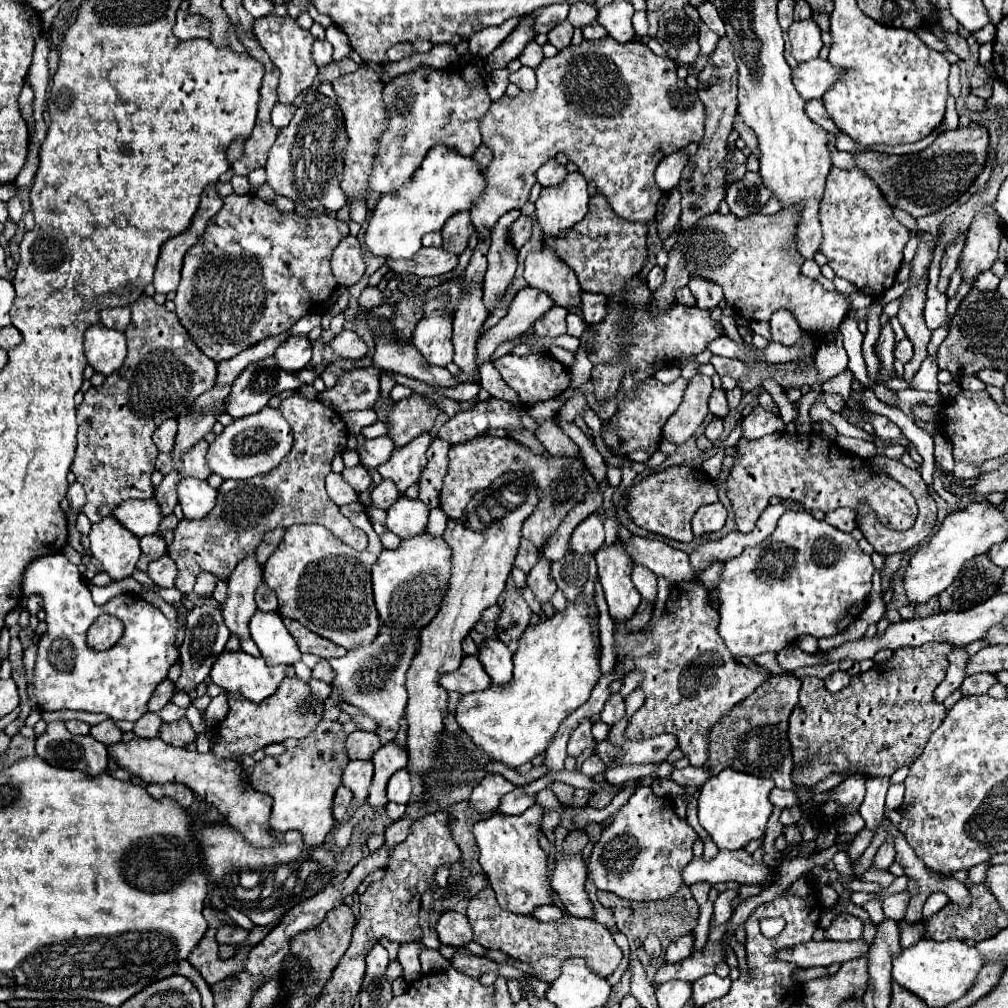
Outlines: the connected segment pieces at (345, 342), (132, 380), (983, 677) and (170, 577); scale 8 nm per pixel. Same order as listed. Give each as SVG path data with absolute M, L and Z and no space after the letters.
M343 330L341 334L337 334L329 346L333 348L333 352L341 358L351 358L351 360L357 360L357 358L363 358L369 350L365 346L365 342L353 332L353 330Z
M149 296L137 298L131 312L131 324L125 330L129 352L123 366L101 386L89 388L77 406L79 432L71 472L87 492L81 512L91 522L111 514L123 500L153 496L151 474L159 452L151 434L161 422L177 418L197 396L211 390L217 378L217 364L197 350L175 312L155 304Z
M973 674L967 676L965 682L961 684L961 690L965 696L969 694L987 694L987 690L997 684L997 676L995 674Z
M163 556L159 560L153 560L149 562L147 566L147 576L161 588L171 588L173 582L175 582L175 576L177 576L177 568L175 568L175 562L169 558L169 556Z

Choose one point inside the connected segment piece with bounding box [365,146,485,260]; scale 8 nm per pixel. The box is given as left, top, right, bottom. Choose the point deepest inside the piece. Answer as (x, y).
(447, 182)

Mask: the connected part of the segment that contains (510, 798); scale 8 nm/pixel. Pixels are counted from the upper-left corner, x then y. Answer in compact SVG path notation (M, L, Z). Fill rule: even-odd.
M515 788L513 792L509 792L509 794L503 796L499 810L501 810L503 814L513 814L513 816L517 816L517 814L525 812L525 810L527 810L529 806L533 806L533 804L535 804L535 796L525 794L523 788Z

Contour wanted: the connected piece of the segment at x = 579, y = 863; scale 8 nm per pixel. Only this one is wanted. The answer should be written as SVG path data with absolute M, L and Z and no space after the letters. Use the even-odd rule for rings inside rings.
M565 856L563 862L557 862L551 876L551 886L561 896L567 914L577 918L595 918L593 902L585 892L587 868L581 856Z

